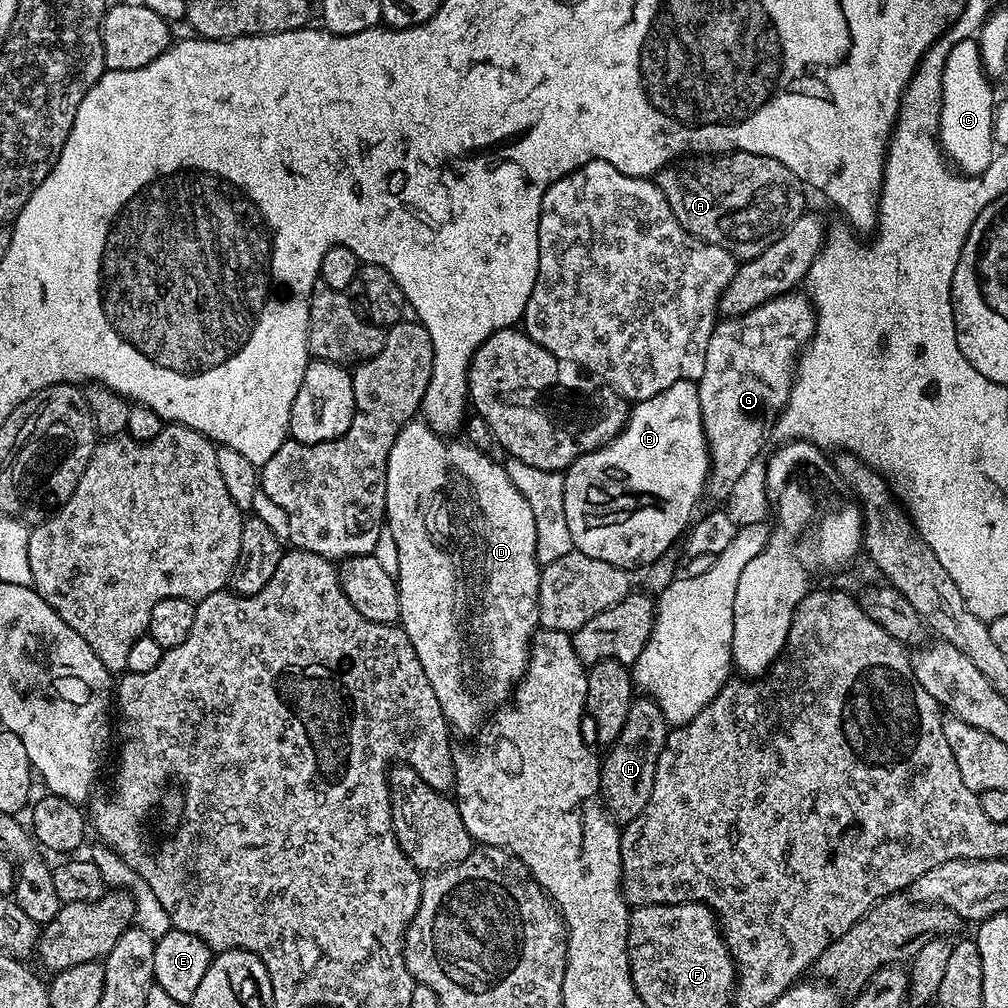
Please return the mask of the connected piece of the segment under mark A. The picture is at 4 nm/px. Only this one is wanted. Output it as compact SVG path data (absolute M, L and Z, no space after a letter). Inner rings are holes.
M749 152L696 154L673 162L656 173L654 182L662 190L674 218L691 236L722 246L741 261L762 254L806 212L804 181L782 162Z

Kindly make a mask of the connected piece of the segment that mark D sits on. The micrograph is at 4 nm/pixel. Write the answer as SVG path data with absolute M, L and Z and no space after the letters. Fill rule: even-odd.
M413 418L394 440L390 448L390 458L386 468L386 532L394 538L394 546L398 546L398 587L400 589L399 627L410 638L414 646L414 654L418 654L418 662L426 670L426 678L430 678L430 686L434 686L434 698L438 698L438 706L442 706L442 714L449 725L462 735L479 733L492 713L509 703L514 689L519 684L528 668L528 649L532 647L532 635L538 631L540 611L538 610L538 586L540 585L540 569L542 565L536 560L536 531L534 530L534 513L530 510L530 502L522 498L518 486L510 478L503 463L498 459L491 460L484 452L479 452L472 444L463 444L460 438L439 436L423 419Z

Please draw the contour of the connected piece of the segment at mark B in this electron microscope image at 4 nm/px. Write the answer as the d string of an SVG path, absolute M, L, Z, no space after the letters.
M683 380L682 382L674 382L674 386L654 394L650 398L635 401L631 405L630 415L624 424L624 429L609 444L604 444L598 450L579 456L563 473L566 526L570 526L570 538L572 539L573 549L582 554L590 554L590 558L598 558L602 562L610 562L614 566L625 570L633 570L632 568L638 567L639 564L647 566L654 563L657 558L665 555L671 549L668 547L676 539L679 541L688 532L694 517L697 515L696 503L699 502L700 496L702 500L706 492L709 467L708 440L704 436L704 427L702 426L702 406L698 398L697 381Z

